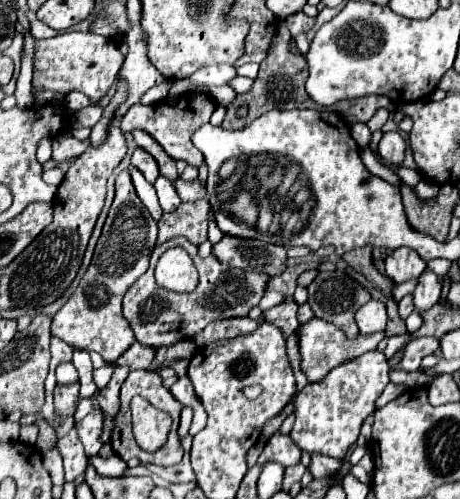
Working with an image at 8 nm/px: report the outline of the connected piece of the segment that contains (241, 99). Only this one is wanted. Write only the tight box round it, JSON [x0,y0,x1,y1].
[220,23,322,129]

